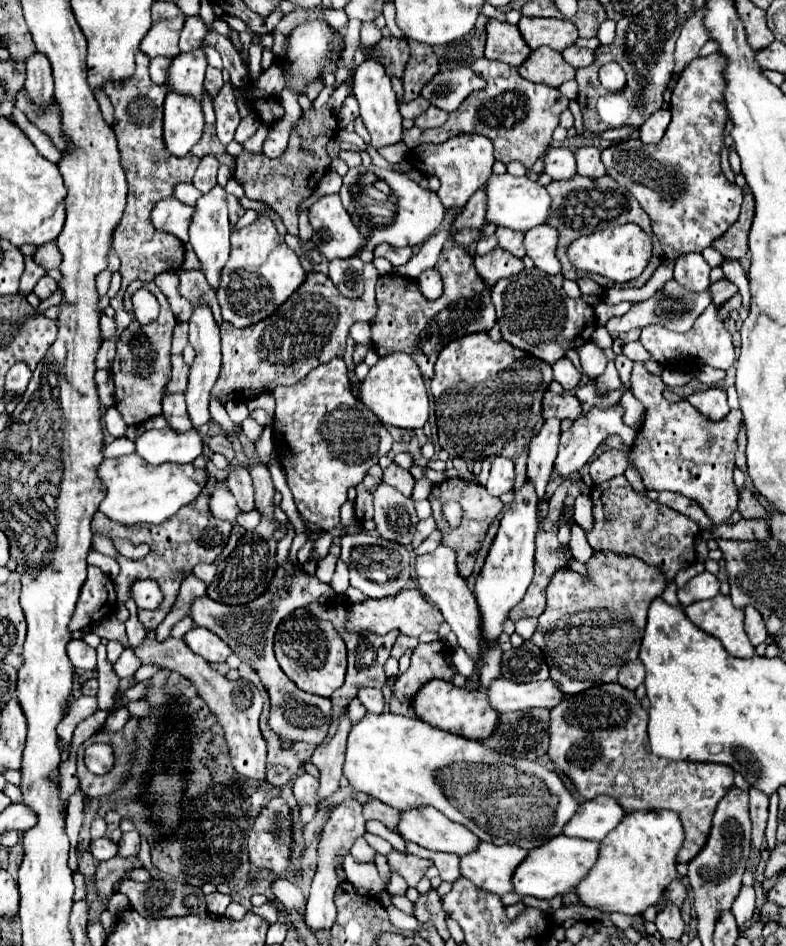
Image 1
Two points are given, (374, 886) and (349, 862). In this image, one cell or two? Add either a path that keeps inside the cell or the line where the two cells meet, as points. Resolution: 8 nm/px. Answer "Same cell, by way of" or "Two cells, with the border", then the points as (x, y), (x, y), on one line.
Same cell, by way of (361, 874)

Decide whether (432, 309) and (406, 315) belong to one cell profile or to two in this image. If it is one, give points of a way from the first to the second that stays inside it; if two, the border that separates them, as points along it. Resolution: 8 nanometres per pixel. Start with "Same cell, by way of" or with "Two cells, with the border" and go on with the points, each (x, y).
Same cell, by way of (409, 312)

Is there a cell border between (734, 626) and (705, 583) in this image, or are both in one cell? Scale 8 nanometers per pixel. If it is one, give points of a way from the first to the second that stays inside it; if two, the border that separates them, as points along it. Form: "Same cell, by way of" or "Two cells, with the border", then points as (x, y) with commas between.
Two cells, with the border (684, 607), (689, 606), (694, 602), (698, 602), (698, 600), (709, 600), (710, 598), (713, 598), (714, 596), (717, 596), (720, 593)

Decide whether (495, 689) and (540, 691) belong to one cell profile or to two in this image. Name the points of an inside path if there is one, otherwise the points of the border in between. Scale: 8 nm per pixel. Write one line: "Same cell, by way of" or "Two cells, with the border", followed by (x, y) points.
Same cell, by way of (517, 693)

